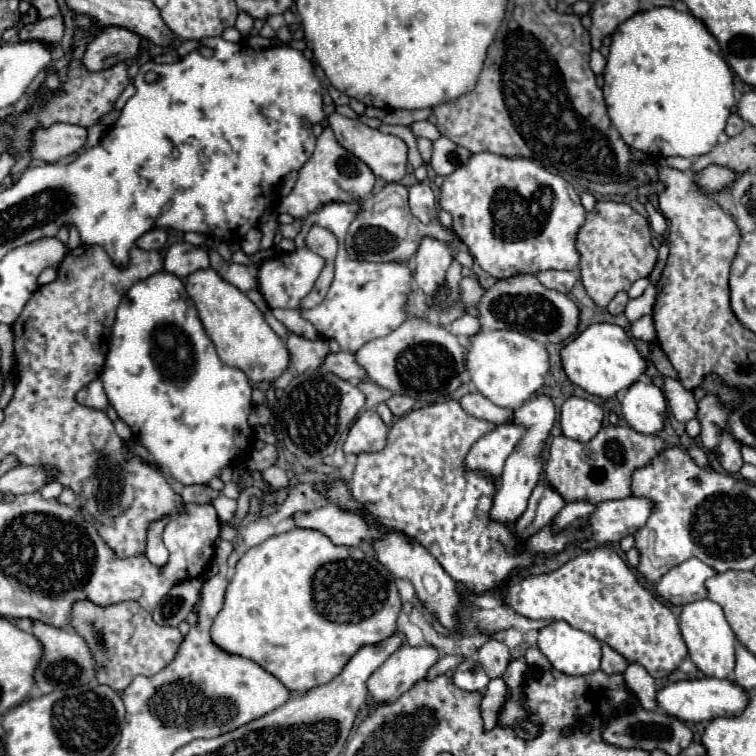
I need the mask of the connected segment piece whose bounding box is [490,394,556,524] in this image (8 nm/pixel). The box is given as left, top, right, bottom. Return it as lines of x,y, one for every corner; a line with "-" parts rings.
546,394
534,396
534,398
526,400
520,408
514,410
514,424
522,426
526,430
526,434
516,444
514,452
508,456
508,460
504,464
504,472
500,476
498,492
494,496
494,506
490,510
492,520
512,524
514,520
518,520
518,516
524,514
524,508
528,504
528,496
532,494
532,488
538,484
538,480
542,476
542,468
544,468
542,450
546,446
546,440
550,436
550,430
554,426
554,420
556,420
556,408
554,408
552,398
546,396

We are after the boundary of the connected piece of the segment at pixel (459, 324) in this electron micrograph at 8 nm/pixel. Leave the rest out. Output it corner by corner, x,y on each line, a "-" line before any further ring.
466,314
450,324
450,332
460,336
462,340
466,340
466,338
474,336
476,332
480,332
480,320
476,320
476,316
472,316
472,314

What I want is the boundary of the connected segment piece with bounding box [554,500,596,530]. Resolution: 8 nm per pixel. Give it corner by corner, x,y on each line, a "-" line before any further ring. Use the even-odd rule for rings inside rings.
574,500
572,504
566,504
554,522
554,530
562,530
566,526
570,526
574,520
582,520
586,516
590,516
592,512
596,512
596,504
584,504
584,500

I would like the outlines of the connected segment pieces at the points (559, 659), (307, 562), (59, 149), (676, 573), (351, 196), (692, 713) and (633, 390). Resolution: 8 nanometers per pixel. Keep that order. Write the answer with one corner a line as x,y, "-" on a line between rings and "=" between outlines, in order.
564,620
552,622
538,632
538,650
550,660
554,670
560,670
570,676
586,676
600,668
600,642
594,636
572,628
=
298,528
298,530
288,530
284,534
272,536
268,540
264,540
262,544
250,548
240,562
236,564
236,572
226,588
226,598
224,598
224,606
218,612
214,624
212,624
212,640
226,652
230,654
238,654
244,658
254,660
256,664
260,664
264,670
268,670
270,674
274,674
286,688
290,688
292,692
304,694
316,686
328,684
334,676
338,676
342,672
342,668
346,666
346,662
362,648
362,646
370,646
370,644
378,644
386,638
390,638
392,634
396,634
398,626
398,614
402,608
402,600
396,588
396,580
394,576
376,560
376,556
372,552
364,552
358,546
336,546
332,544
332,540
328,540
328,536
324,536
322,532
316,530
306,530
306,528
=
52,124
50,128
34,130
32,158
42,162
58,162
62,158
78,154
88,140
88,132
74,124
=
690,558
664,574
662,580
656,584
656,590
672,604
696,602
708,596
704,582
716,574
718,572
714,568
708,568
708,564
704,564
702,560
=
326,126
324,132
318,136
316,150
310,156
310,160
298,170
298,180
288,196
284,196
278,204
278,212
286,212
292,218
304,218
312,212
316,212
322,204
328,202
352,202
352,200
364,200
374,186
374,174
372,170
356,156
352,156
348,150
344,150
336,138
334,132
=
700,678
700,680
684,680
674,682
656,692
658,708
662,708
666,714
684,720
684,722
704,722
718,716
740,716
742,710
748,704
748,694
744,688
734,684
732,680
720,680
720,678
=
640,380
626,390
622,400
622,414
636,432
656,436
664,428
666,398
660,388

